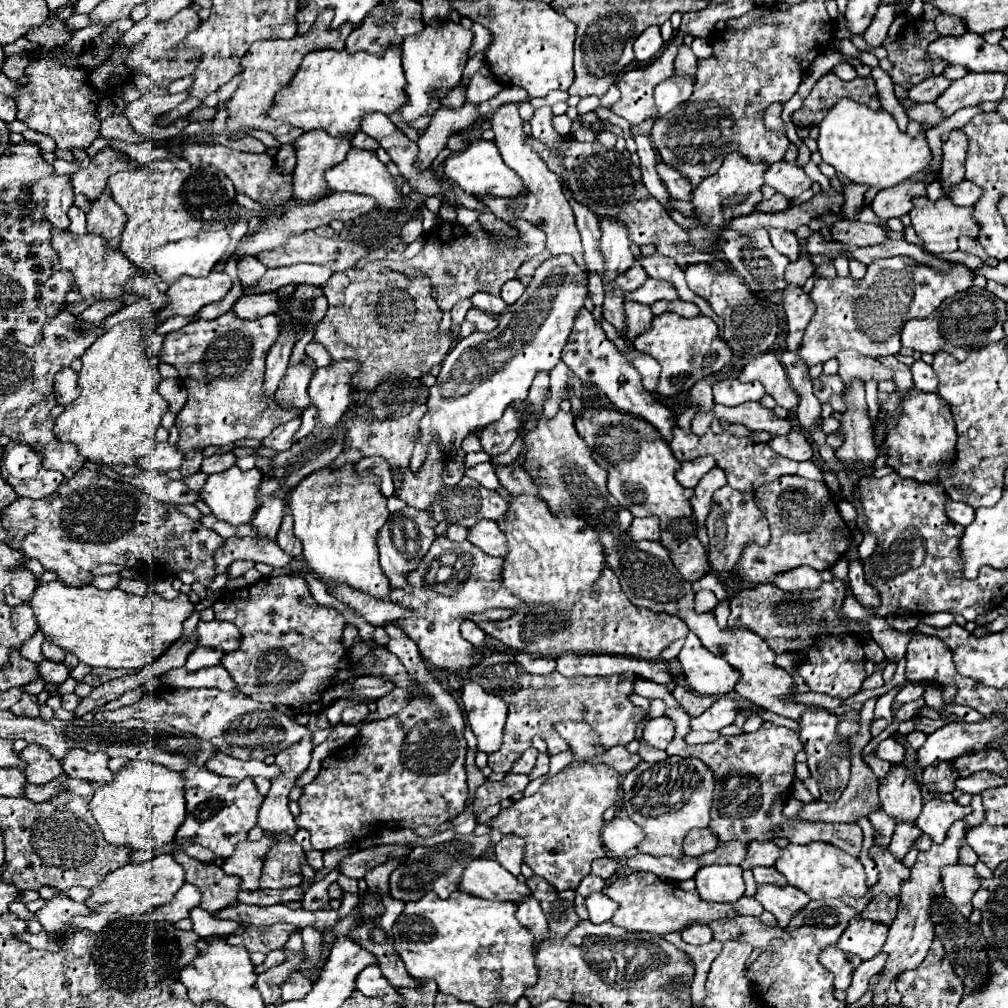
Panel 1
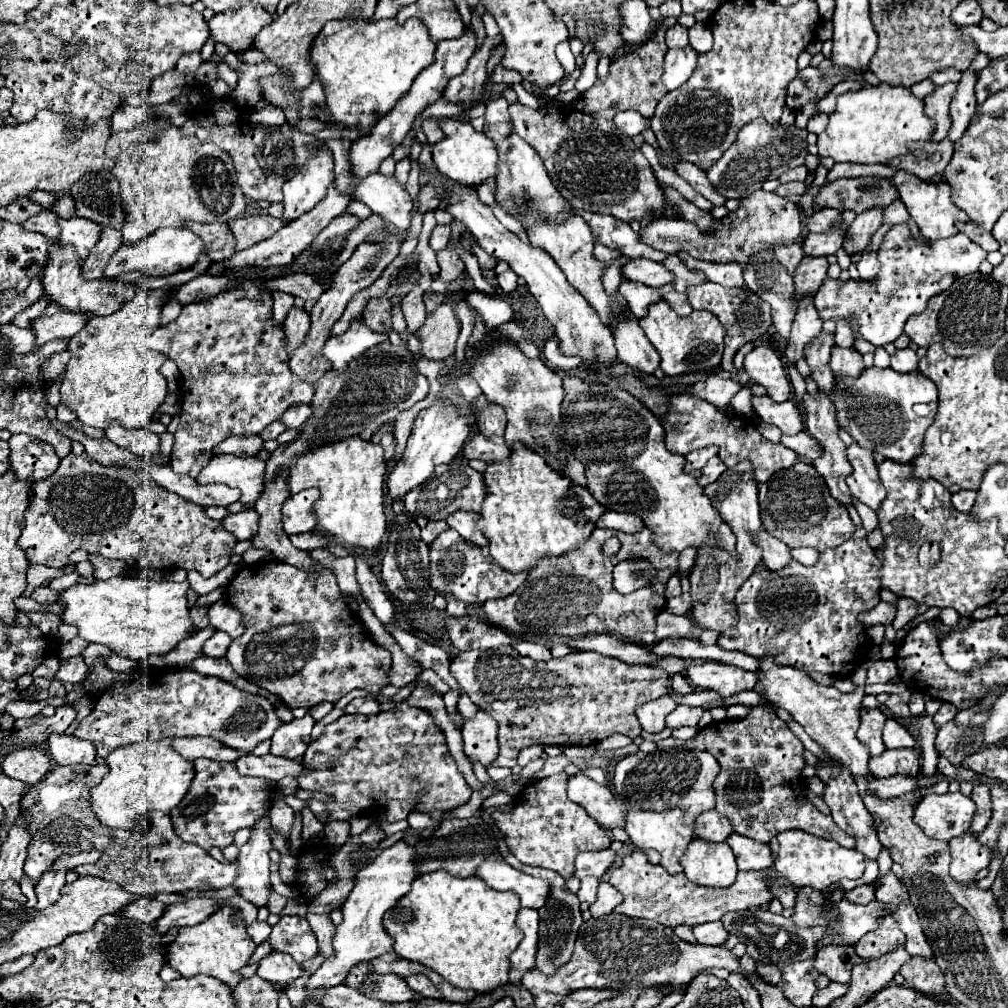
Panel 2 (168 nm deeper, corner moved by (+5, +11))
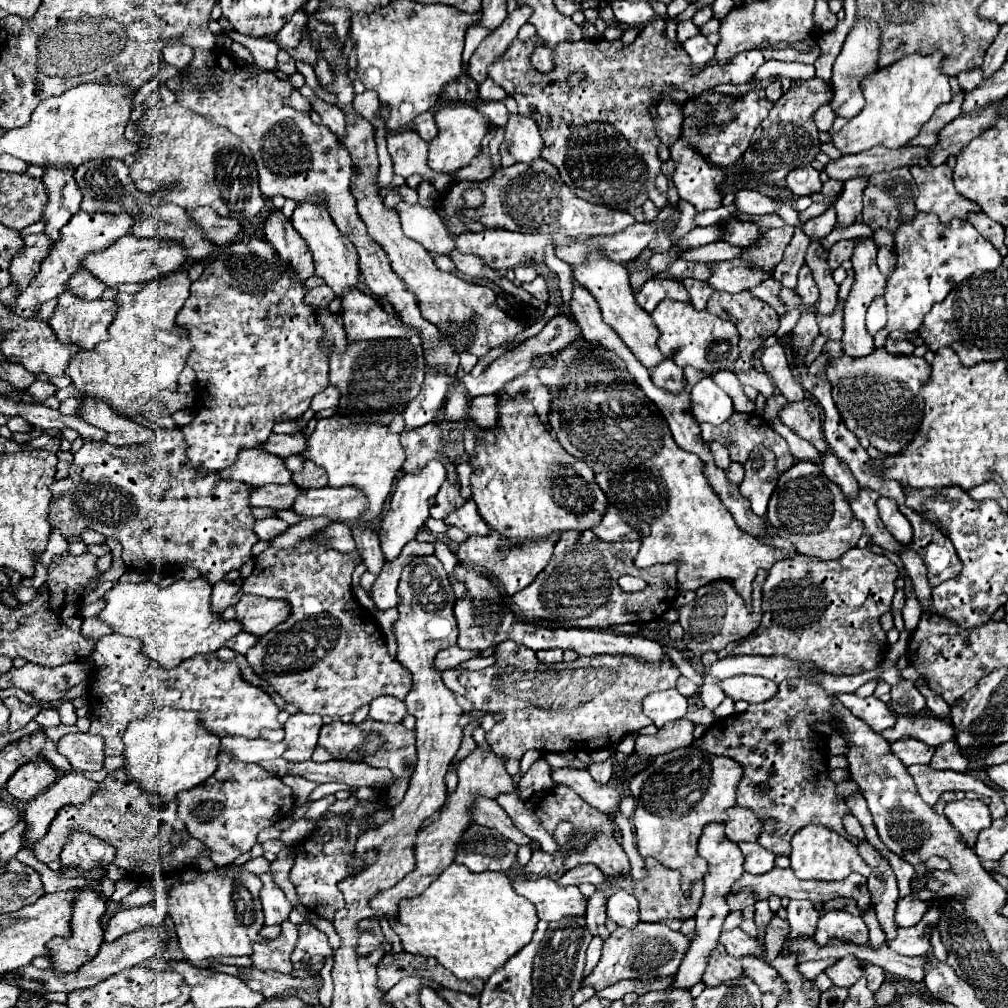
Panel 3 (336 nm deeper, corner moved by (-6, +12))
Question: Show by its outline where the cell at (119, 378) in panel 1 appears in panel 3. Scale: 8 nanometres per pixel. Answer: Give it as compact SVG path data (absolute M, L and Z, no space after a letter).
M171 274L149 282L137 294L119 292L115 298L119 310L109 326L111 338L93 350L79 350L65 370L77 392L107 402L117 414L127 418L141 416L145 404L159 398L159 392L177 392L177 378L185 368L191 344L181 340L177 348L169 348L157 340L157 334L177 330L175 316L189 296L189 286L191 282L185 274Z

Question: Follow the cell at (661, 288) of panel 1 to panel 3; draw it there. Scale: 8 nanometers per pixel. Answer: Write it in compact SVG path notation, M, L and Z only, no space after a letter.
M739 260L711 262L711 276L707 284L715 290L741 292L761 284L767 276L771 276L771 272L753 272L747 264L739 264Z

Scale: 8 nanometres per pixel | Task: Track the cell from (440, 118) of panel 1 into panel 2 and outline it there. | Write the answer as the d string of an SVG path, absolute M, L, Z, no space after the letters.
M496 35L494 39L486 37L484 43L480 45L480 49L474 53L474 57L470 59L468 67L452 77L448 81L448 87L444 89L444 99L450 103L462 103L466 109L472 107L480 97L482 97L482 85L488 79L486 73L486 61L492 55L492 49L502 41L502 35Z

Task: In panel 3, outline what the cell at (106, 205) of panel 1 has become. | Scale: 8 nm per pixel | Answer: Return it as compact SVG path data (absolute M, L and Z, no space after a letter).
M81 268L81 270L69 280L67 288L69 288L71 292L75 292L77 296L85 298L85 300L95 300L95 298L101 298L101 294L105 292L107 286L105 286L99 278L95 278L87 268Z

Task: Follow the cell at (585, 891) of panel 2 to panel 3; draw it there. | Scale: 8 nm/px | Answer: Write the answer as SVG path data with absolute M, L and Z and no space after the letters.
M597 890L589 900L587 900L587 928L591 930L593 936L601 936L603 940L609 936L607 928L605 926L605 902L607 902L607 896L603 890Z

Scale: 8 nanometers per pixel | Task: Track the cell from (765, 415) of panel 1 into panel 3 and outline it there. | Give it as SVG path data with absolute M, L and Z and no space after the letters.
M805 398L801 402L785 404L779 412L779 420L789 426L797 436L811 442L819 452L827 452L827 442L823 440L819 408L813 400Z

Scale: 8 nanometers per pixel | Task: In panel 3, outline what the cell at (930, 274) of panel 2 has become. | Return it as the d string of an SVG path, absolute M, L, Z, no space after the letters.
M917 212L915 218L895 230L895 254L897 266L885 288L889 314L889 322L885 328L889 332L915 332L923 322L923 316L931 310L935 302L945 300L945 296L957 284L961 284L977 270L997 270L1003 260L993 244L983 240L983 236L975 232L975 226L967 220L957 220L955 224L951 224L951 228L943 228L937 216L925 212Z

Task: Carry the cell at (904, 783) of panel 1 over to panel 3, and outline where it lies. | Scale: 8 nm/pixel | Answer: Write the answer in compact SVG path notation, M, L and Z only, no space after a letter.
M903 738L891 744L891 754L897 756L905 766L913 766L913 764L929 764L933 758L935 748L927 746L919 740L911 740L911 738Z

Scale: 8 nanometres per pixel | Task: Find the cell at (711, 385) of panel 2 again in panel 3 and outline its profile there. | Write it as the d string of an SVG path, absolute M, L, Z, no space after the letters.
M703 378L691 388L691 410L699 424L721 424L735 412L731 396L725 394L711 378Z

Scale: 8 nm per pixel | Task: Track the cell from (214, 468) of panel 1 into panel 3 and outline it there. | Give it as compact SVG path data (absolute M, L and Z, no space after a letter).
M271 434L269 440L261 446L263 452L275 454L275 456L289 456L289 454L301 454L303 448L307 448L305 434Z

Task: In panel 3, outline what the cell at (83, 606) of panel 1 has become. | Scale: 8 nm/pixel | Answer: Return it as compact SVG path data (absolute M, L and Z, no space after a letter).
M203 578L177 580L165 588L155 582L115 582L103 598L105 606L97 618L109 624L115 634L141 640L143 656L159 662L163 668L173 668L195 654L217 652L231 636L241 632L237 620L223 620L211 614L211 584Z

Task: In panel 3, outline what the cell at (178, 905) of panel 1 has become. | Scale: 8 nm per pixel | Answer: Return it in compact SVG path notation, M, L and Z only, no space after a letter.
M151 904L147 906L139 906L139 908L125 908L125 910L119 910L107 924L105 928L105 940L111 942L111 940L117 940L119 936L127 934L127 932L133 932L137 930L139 926L147 926L147 924L155 924L157 920L157 912Z

